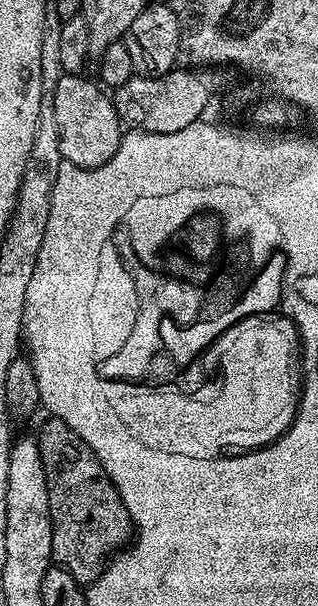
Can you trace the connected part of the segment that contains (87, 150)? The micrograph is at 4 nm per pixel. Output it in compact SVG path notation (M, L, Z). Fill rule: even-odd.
M63 73L56 84L55 126L63 159L85 170L91 170L112 160L122 139L124 126L118 117L111 95L97 81L89 82L84 77L81 73Z

